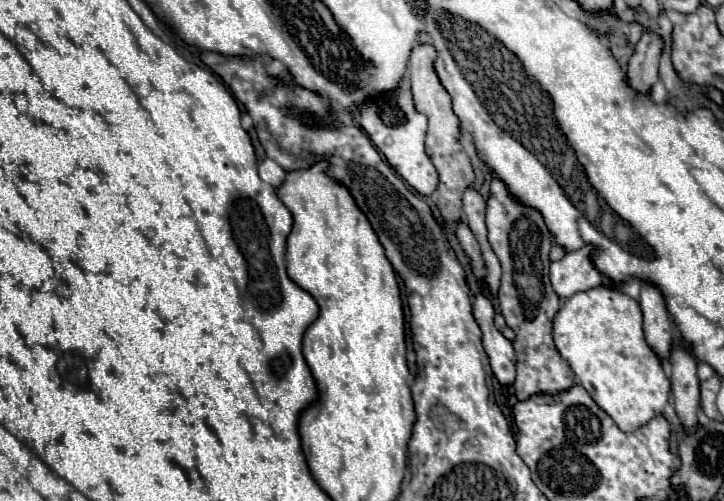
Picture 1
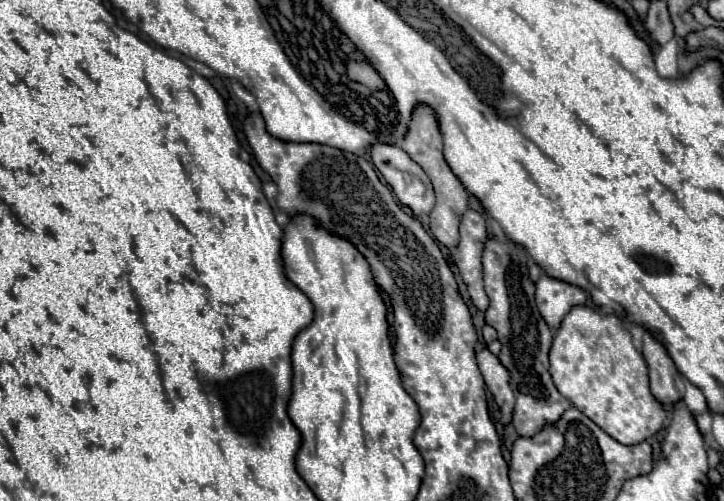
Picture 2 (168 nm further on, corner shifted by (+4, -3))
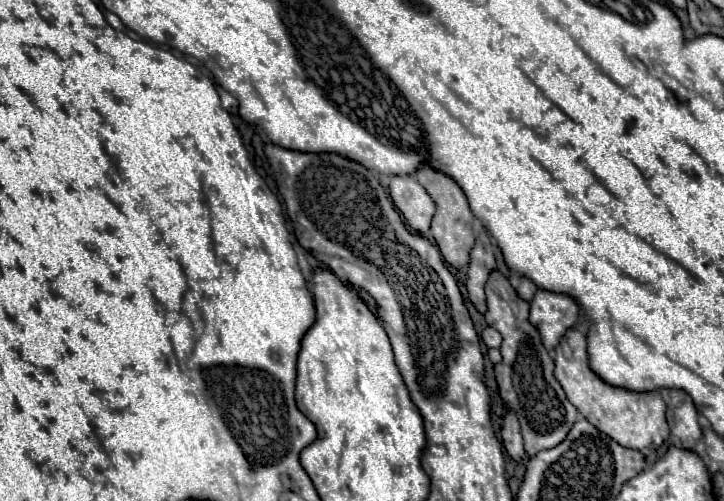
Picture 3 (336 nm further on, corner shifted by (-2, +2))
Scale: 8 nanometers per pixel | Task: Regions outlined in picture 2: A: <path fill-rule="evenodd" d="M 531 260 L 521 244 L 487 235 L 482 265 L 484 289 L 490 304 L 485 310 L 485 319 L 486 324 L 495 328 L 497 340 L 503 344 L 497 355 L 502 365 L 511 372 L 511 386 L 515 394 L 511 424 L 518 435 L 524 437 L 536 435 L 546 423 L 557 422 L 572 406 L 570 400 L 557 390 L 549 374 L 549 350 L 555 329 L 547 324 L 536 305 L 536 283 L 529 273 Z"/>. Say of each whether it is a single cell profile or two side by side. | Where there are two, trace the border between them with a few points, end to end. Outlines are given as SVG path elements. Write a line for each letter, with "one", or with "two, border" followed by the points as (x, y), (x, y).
A: one

